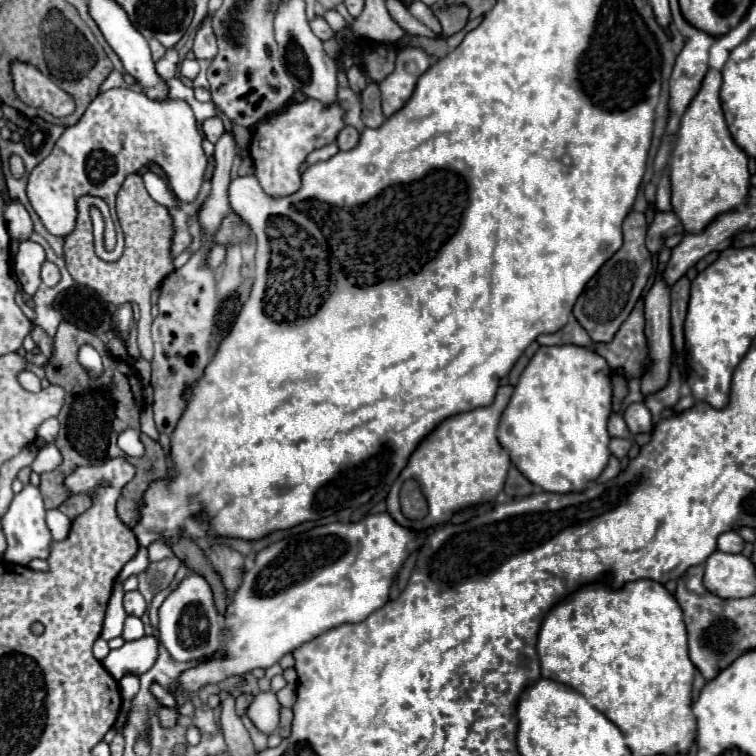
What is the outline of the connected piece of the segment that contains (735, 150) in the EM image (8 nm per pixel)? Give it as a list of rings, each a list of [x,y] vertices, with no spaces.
[[[708,70],[702,88],[682,116],[678,138],[670,154],[672,212],[680,218],[686,234],[700,234],[720,214],[740,210],[750,196],[748,156],[736,146],[728,132],[718,96],[720,84],[720,72]]]

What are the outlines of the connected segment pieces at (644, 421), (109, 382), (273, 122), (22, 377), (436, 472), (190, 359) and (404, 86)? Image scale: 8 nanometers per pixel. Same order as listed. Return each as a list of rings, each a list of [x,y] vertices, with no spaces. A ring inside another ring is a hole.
[[[630,404],[624,410],[624,420],[634,436],[640,432],[650,432],[652,428],[652,416],[644,404]]]
[[[62,322],[58,326],[58,332],[54,336],[54,350],[52,350],[52,356],[50,356],[48,364],[44,366],[44,370],[46,370],[48,382],[62,386],[66,392],[64,408],[58,414],[60,430],[54,440],[54,446],[62,454],[62,464],[52,472],[40,474],[40,492],[44,498],[46,510],[50,510],[50,508],[58,508],[68,498],[68,494],[64,494],[64,486],[62,486],[64,474],[70,474],[72,470],[76,470],[76,466],[102,464],[108,458],[126,456],[118,448],[116,438],[126,428],[136,428],[136,430],[140,428],[140,412],[144,408],[144,398],[142,398],[140,380],[138,380],[134,368],[130,364],[110,356],[102,338],[98,338],[86,330],[78,330],[70,322]],[[84,344],[94,346],[98,350],[98,354],[102,356],[104,370],[96,378],[90,376],[78,362],[78,350]]]
[[[308,98],[300,104],[290,104],[286,110],[268,116],[254,128],[254,162],[256,178],[264,192],[272,198],[282,198],[298,192],[302,186],[302,164],[308,154],[336,140],[338,132],[344,128],[344,112],[340,104],[326,108],[324,104]]]
[[[22,370],[22,372],[18,372],[18,382],[20,382],[20,386],[22,386],[24,390],[28,390],[28,392],[36,392],[36,390],[40,390],[40,378],[34,376],[30,370]]]
[[[502,384],[498,388],[496,400],[490,406],[476,408],[476,410],[470,410],[464,414],[456,414],[456,416],[444,420],[436,430],[432,430],[420,442],[420,446],[414,450],[408,466],[404,468],[400,478],[392,484],[388,498],[386,498],[388,512],[392,514],[392,518],[398,524],[408,526],[412,530],[426,530],[430,526],[448,522],[450,516],[462,508],[496,500],[496,496],[502,492],[506,472],[510,468],[508,450],[500,446],[496,432],[498,432],[500,416],[512,398],[512,392],[514,392],[514,386]],[[406,478],[416,478],[428,500],[428,516],[422,520],[410,520],[400,510],[398,492]]]
[[[208,242],[180,268],[168,274],[160,286],[158,316],[152,322],[154,358],[152,358],[152,388],[154,388],[154,420],[158,432],[170,434],[182,416],[182,392],[188,382],[200,378],[204,366],[210,362],[208,342],[218,310],[214,272],[202,268],[202,258],[210,250]]]
[[[404,48],[398,52],[396,70],[386,76],[378,86],[382,92],[382,110],[390,118],[412,96],[418,78],[430,68],[430,58],[420,48]]]

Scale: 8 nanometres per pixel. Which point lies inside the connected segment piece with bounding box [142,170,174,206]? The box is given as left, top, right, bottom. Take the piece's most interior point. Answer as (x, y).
(156, 187)

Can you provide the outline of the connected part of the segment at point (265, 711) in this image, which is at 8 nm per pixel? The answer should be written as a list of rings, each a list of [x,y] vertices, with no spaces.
[[[272,690],[260,692],[252,700],[252,704],[248,708],[248,716],[258,730],[262,730],[264,734],[272,734],[278,728],[280,708],[282,706],[280,706],[280,702]]]

